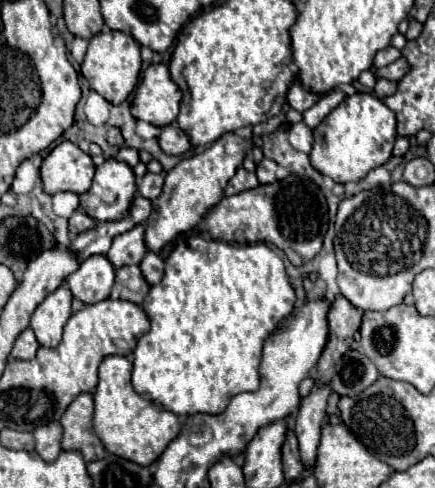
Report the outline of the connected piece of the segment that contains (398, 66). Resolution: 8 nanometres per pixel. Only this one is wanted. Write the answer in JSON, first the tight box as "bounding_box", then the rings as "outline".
{"bounding_box":[373,58,409,82],"outline":[[[399,58],[399,60],[383,66],[383,68],[377,68],[373,74],[375,74],[375,78],[387,78],[387,80],[397,82],[397,80],[401,80],[407,72],[409,72],[407,60],[405,60],[405,58]]]}

